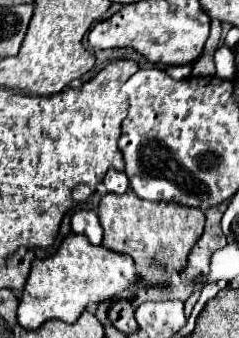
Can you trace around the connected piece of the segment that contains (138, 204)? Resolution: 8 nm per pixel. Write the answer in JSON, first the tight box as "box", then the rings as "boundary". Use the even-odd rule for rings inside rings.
{"box":[97,194,205,286],"boundary":[[[105,194],[97,210],[105,230],[103,246],[129,254],[141,274],[141,286],[163,286],[165,276],[181,270],[187,262],[191,246],[199,240],[205,226],[205,214],[191,206],[171,206],[171,202],[147,202],[137,194]]]}

